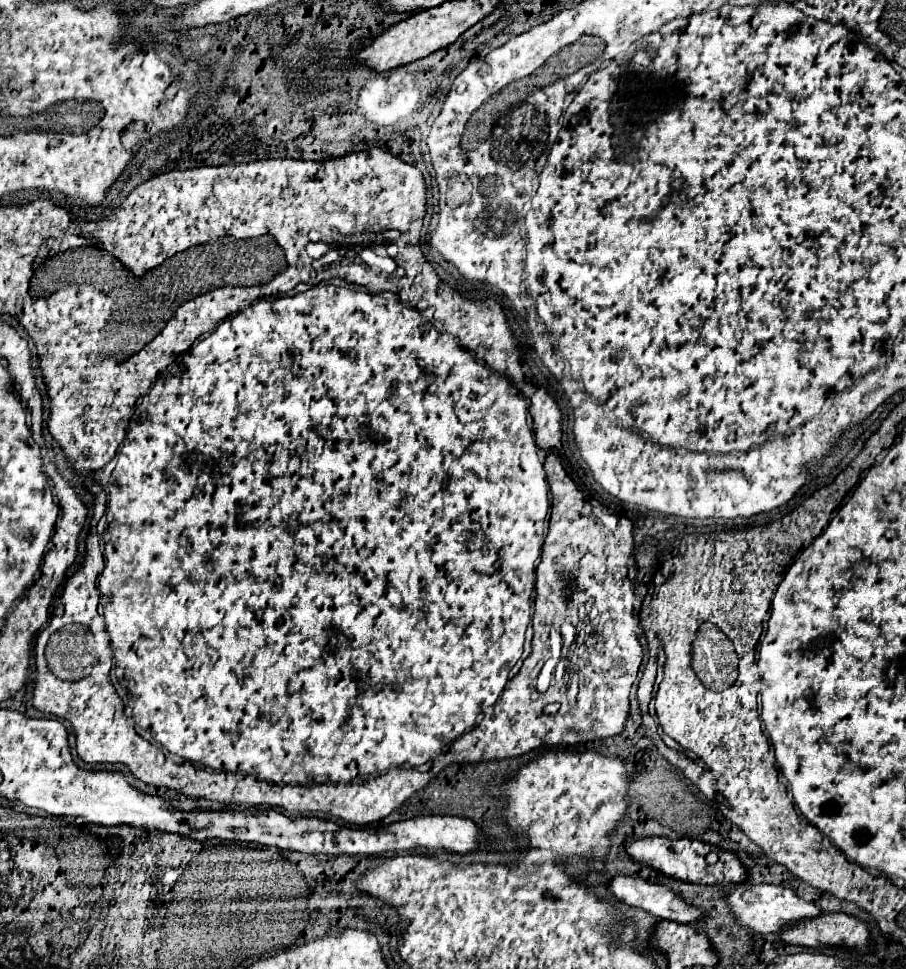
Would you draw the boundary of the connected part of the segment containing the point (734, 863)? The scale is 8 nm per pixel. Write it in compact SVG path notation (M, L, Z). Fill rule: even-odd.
M630 837L624 841L624 851L626 855L636 861L636 863L644 863L648 867L652 867L654 871L666 875L666 877L674 877L680 881L688 881L688 883L720 883L720 885L728 885L728 881L744 881L746 877L746 869L742 867L742 863L738 861L738 857L732 851L722 851L718 847L712 847L704 841L694 841L694 839L682 839L682 841L674 841L668 837ZM710 851L718 853L718 861L714 865L706 863L706 855Z

